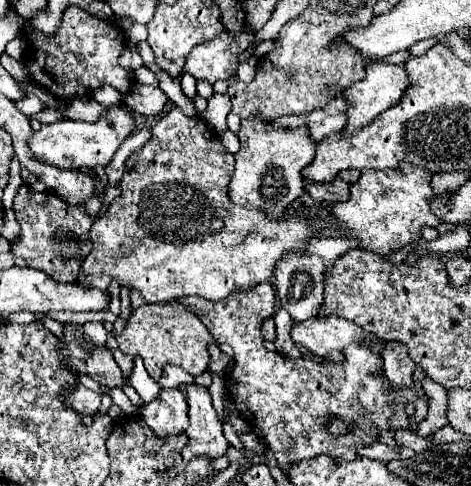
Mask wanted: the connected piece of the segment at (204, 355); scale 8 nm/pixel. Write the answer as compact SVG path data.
M176 302L146 304L136 308L126 328L118 334L120 350L130 356L140 356L152 378L160 378L162 366L166 364L178 364L192 376L202 374L210 362L208 356L210 342L214 342L214 338L208 334L208 330L204 330L204 324L190 310L178 306Z

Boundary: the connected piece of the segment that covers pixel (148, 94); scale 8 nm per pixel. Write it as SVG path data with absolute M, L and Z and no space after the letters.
M142 84L135 85L128 94L124 94L122 100L132 112L138 112L138 114L144 114L144 116L162 114L166 104L170 102L159 87Z

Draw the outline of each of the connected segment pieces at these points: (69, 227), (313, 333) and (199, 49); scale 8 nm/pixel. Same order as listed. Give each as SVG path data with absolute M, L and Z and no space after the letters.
M22 184L14 198L16 220L22 228L22 234L12 242L12 254L22 256L28 266L54 274L56 280L74 282L80 276L80 266L92 250L90 226L92 218L84 206L72 206L56 194L36 192L32 186Z
M334 314L308 322L294 322L290 328L290 336L296 344L306 346L312 354L322 358L332 358L332 362L340 362L344 346L356 344L360 334L364 334L360 326Z
M244 24L238 38L230 32L224 38L216 38L216 42L204 42L204 46L196 46L192 54L186 58L182 72L194 76L196 80L206 80L214 84L216 80L230 80L236 74L236 56L250 48L254 42L256 30L250 24Z

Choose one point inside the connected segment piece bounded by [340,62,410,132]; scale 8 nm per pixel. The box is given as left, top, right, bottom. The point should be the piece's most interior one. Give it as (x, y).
(385, 85)

